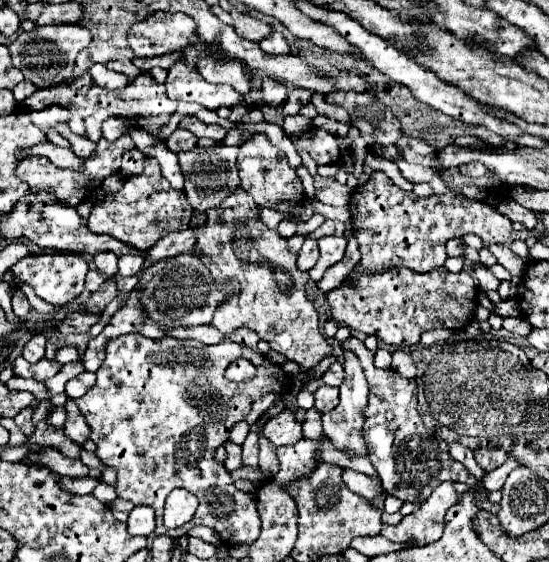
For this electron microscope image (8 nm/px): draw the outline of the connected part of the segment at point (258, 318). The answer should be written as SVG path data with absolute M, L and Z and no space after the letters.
M236 188L236 192L232 196L228 196L220 206L210 208L206 214L208 214L208 224L196 228L196 232L194 232L194 234L198 234L198 242L196 242L194 250L200 250L198 256L202 258L204 266L212 272L214 280L222 282L222 280L234 278L242 286L240 296L232 298L228 302L228 310L214 312L212 324L224 334L234 332L238 328L250 328L260 336L260 340L268 342L274 352L286 356L288 360L294 360L302 368L312 368L322 358L330 356L332 346L320 334L318 312L312 306L312 302L306 298L306 292L304 292L304 286L308 282L308 274L298 270L298 266L296 266L298 254L288 248L286 238L282 238L278 230L270 230L264 224L260 224L258 204L254 202L254 198L250 198L250 194L246 194L242 188Z

